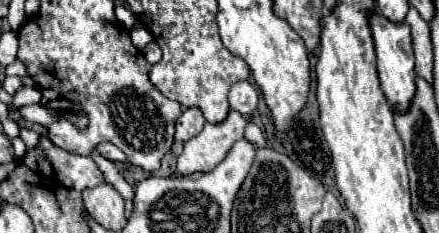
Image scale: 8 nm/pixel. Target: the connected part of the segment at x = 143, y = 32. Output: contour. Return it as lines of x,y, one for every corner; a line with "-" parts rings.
136,23
132,27
132,31
130,32
130,38
132,43
139,50
143,50
147,44
149,44
153,40
152,34
148,32
144,27
139,29
142,25
140,23

